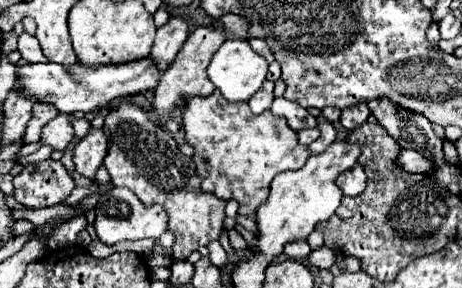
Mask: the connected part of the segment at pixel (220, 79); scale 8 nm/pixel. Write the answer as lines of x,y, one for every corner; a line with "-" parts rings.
226,40
220,50
214,54
210,66
208,66
208,76
212,84
220,90
220,94
230,100
230,102
248,102
250,96
258,92
262,82
266,80
268,74
268,62
262,58
258,52
252,50
248,40

